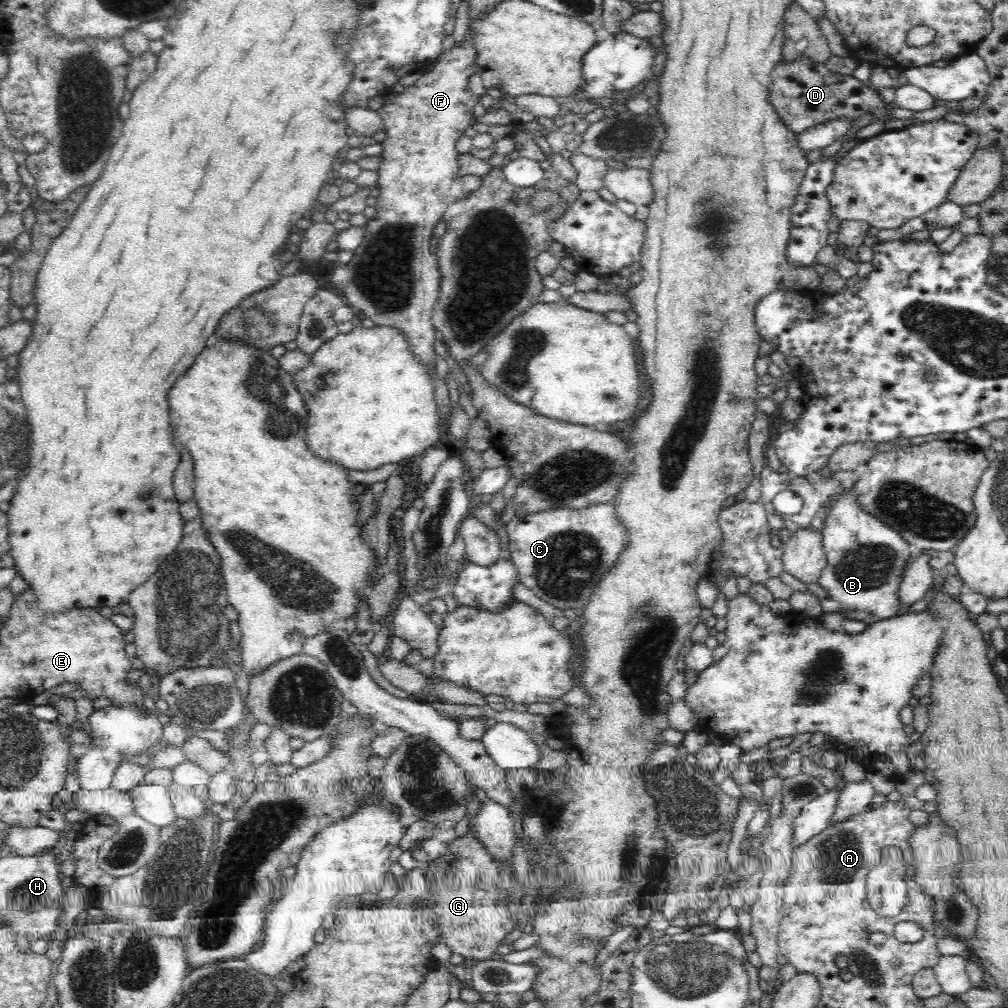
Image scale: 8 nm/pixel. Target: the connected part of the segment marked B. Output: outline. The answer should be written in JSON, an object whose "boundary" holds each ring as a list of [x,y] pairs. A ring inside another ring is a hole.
{"boundary":[[[855,484],[843,488],[836,498],[828,500],[828,517],[822,528],[822,548],[827,563],[818,583],[828,592],[829,598],[840,603],[839,611],[822,613],[817,618],[830,631],[844,632],[842,622],[845,620],[859,620],[871,625],[878,620],[896,616],[896,612],[902,608],[898,589],[903,572],[909,560],[912,560],[909,542],[861,508],[857,502]]]}

